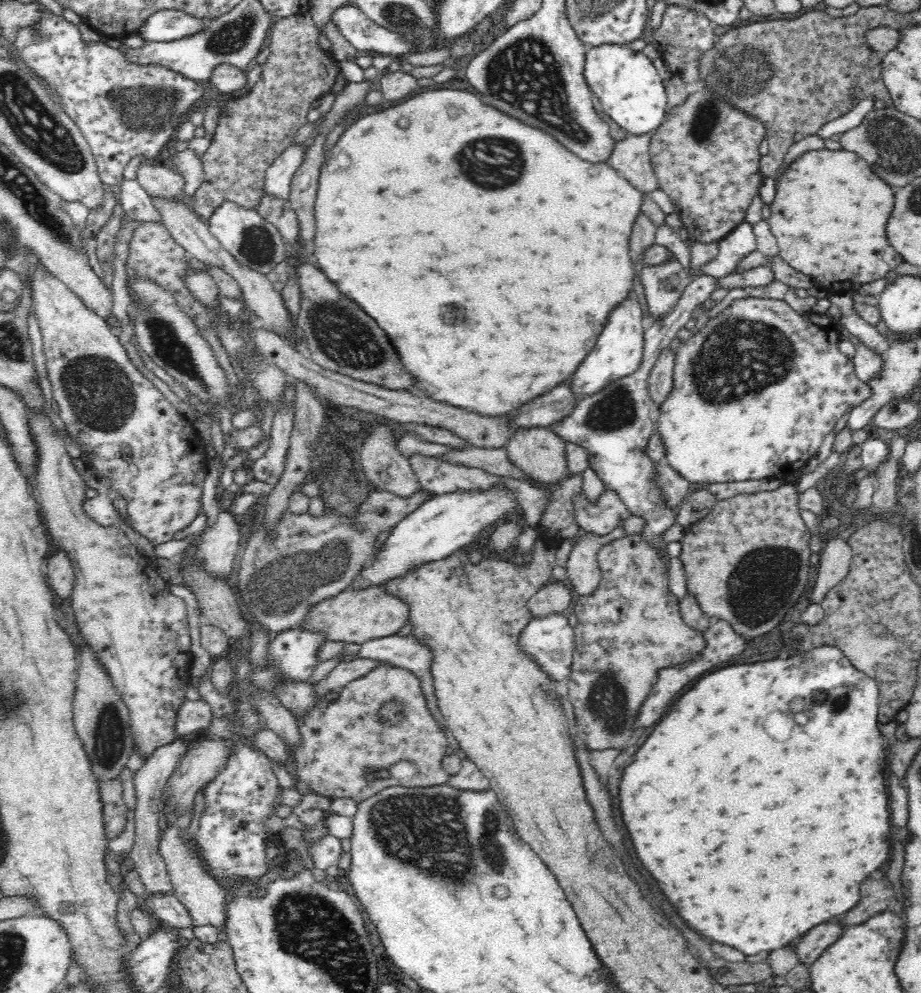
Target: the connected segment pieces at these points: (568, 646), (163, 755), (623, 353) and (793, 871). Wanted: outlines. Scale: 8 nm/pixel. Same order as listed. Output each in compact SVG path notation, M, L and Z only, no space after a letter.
M568 613L534 617L524 628L520 642L552 678L567 678L575 648L575 630L568 622Z
M178 736L166 744L157 746L133 776L133 785L136 789L136 808L134 808L134 844L130 848L130 856L132 856L135 870L138 872L147 893L152 891L173 892L164 861L158 854L158 822L160 822L161 813L158 804L161 802L161 797L164 796L162 793L168 780L174 776L178 762L186 756L190 746L192 746L192 739L188 739L188 736L183 738Z
M632 291L608 312L608 320L596 340L596 346L578 366L574 374L574 384L572 384L578 396L589 396L606 386L608 382L628 376L638 370L644 348L645 329L642 322L644 322L644 312L642 312L639 299Z
M820 646L788 660L740 664L708 674L656 724L646 742L638 748L634 762L622 772L618 784L618 812L642 870L654 880L660 894L674 908L674 914L690 930L712 942L736 948L748 959L756 959L786 944L792 945L796 938L808 932L808 928L826 922L860 902L862 880L888 858L890 848L888 794L882 778L886 752L878 732L878 705L877 682L853 665L838 648Z

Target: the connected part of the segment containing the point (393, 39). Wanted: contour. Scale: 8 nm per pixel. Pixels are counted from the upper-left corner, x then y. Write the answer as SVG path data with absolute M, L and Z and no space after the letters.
M356 5L338 7L331 18L338 23L344 40L356 51L372 51L384 55L400 54L406 57L417 48L417 44L409 42L404 35L374 22Z

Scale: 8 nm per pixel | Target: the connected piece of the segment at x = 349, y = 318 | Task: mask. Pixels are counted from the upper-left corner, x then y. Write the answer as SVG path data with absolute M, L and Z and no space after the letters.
M311 261L296 271L300 289L298 322L305 338L305 351L320 366L344 376L390 389L413 390L409 374L402 370L386 334L372 318L366 318L350 300L342 298L333 282Z

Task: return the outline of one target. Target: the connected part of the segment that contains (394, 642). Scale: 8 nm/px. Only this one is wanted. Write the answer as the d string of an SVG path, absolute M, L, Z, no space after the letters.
M398 633L382 638L373 638L360 644L355 659L366 659L374 662L386 662L394 666L404 667L420 678L421 688L427 700L430 714L440 725L440 729L448 730L446 720L437 708L433 694L432 677L429 673L430 654L424 647L417 645L411 635L400 636Z

